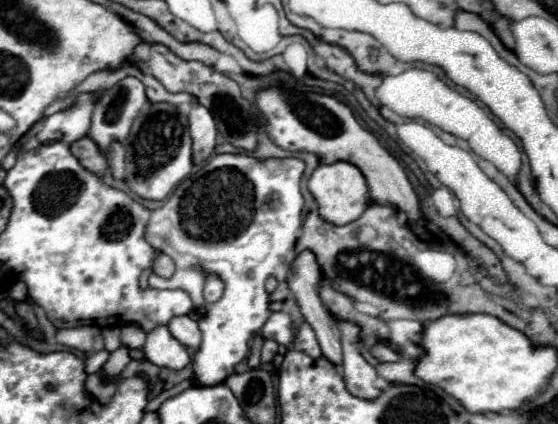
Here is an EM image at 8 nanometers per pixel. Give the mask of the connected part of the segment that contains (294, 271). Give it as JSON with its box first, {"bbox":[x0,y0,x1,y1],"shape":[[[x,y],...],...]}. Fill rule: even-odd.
{"bbox":[288,249,342,365],"shape":[[[304,249],[300,251],[290,263],[288,263],[288,287],[292,291],[292,297],[296,299],[306,323],[314,329],[316,337],[318,337],[318,343],[322,347],[322,353],[328,361],[332,361],[334,365],[340,365],[342,363],[342,345],[340,345],[340,333],[336,329],[336,321],[334,317],[328,313],[328,309],[324,309],[322,301],[320,301],[320,267],[316,265],[316,255],[310,251],[310,249]]]}

